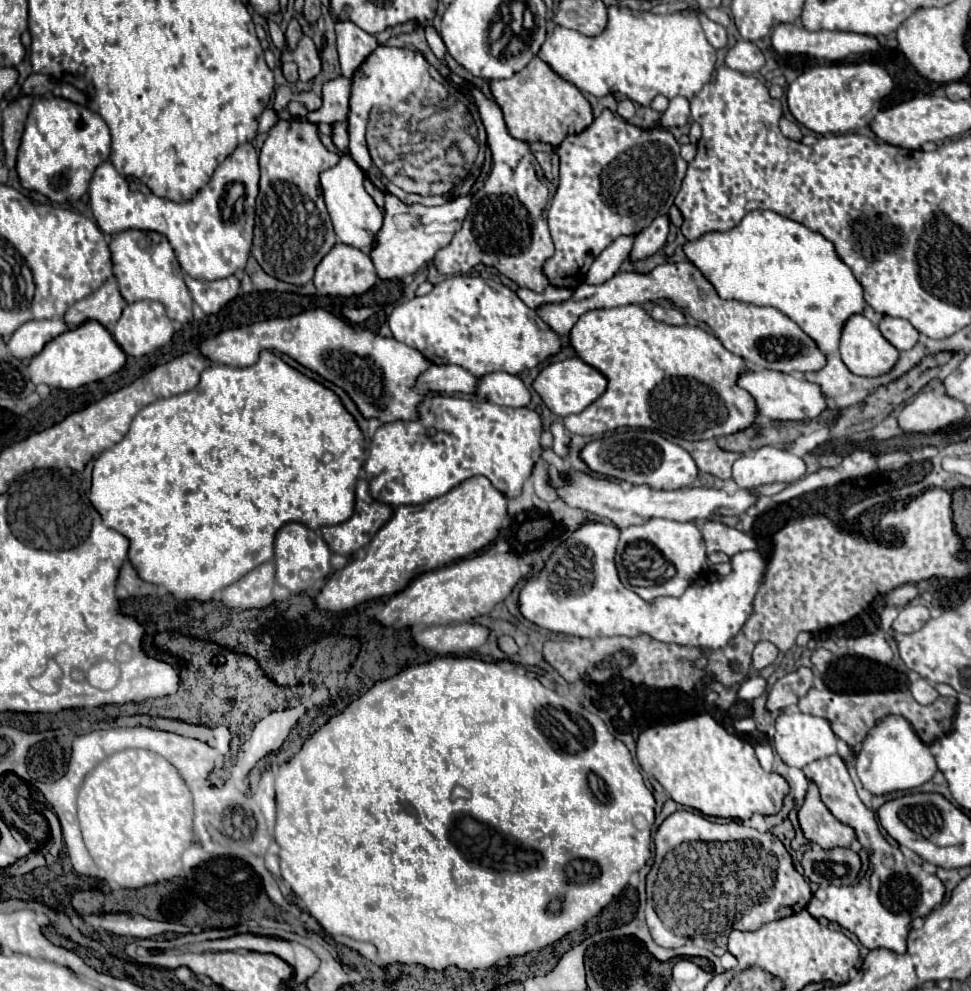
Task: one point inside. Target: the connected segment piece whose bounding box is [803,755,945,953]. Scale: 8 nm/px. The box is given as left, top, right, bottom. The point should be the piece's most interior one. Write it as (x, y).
(879, 909)

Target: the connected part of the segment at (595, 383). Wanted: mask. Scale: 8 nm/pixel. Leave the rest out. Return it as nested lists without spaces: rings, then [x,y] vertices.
[[[579,357],[549,363],[547,367],[543,367],[539,371],[539,375],[533,381],[533,389],[539,393],[543,403],[549,407],[551,413],[555,413],[559,417],[581,413],[599,395],[603,395],[605,387],[607,387],[607,379],[597,369],[593,369],[591,365],[583,363]]]

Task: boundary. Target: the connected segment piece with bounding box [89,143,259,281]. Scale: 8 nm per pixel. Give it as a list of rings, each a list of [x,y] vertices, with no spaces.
[[[251,143],[239,145],[213,173],[207,187],[187,203],[173,203],[155,195],[133,193],[127,181],[107,161],[93,173],[89,187],[91,211],[103,233],[121,233],[127,229],[145,229],[163,233],[181,265],[193,279],[225,279],[245,269],[253,243],[255,199],[259,193],[259,163]]]

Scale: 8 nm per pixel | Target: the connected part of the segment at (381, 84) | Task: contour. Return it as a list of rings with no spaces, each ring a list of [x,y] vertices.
[[[379,45],[363,63],[361,67],[353,73],[351,79],[351,99],[349,99],[349,119],[347,119],[347,131],[349,131],[349,155],[353,157],[353,161],[365,171],[365,175],[373,181],[373,171],[379,171],[373,161],[371,155],[363,139],[363,131],[367,125],[367,111],[371,111],[371,107],[375,107],[375,103],[383,103],[383,99],[387,99],[389,103],[395,99],[395,103],[399,99],[407,99],[407,95],[411,95],[417,85],[419,85],[419,77],[427,71],[435,78],[435,80],[443,82],[443,77],[438,70],[429,65],[425,61],[425,57],[417,51],[411,49],[401,49],[401,47],[387,47],[387,45]]]

